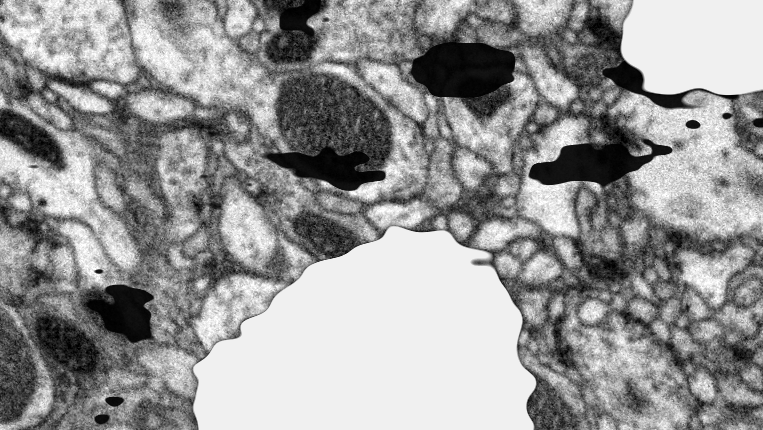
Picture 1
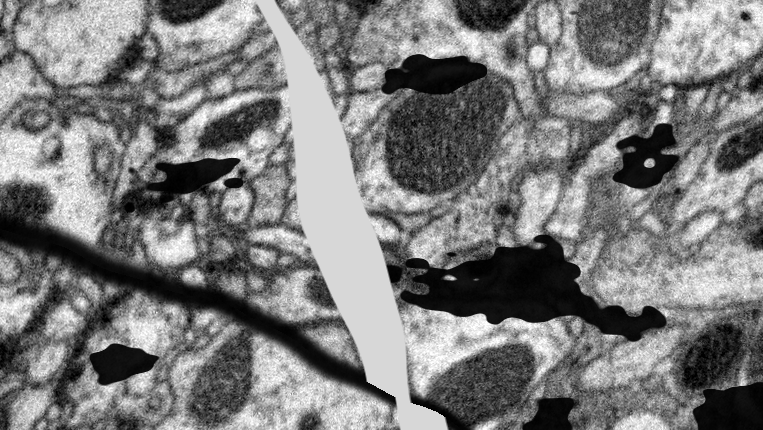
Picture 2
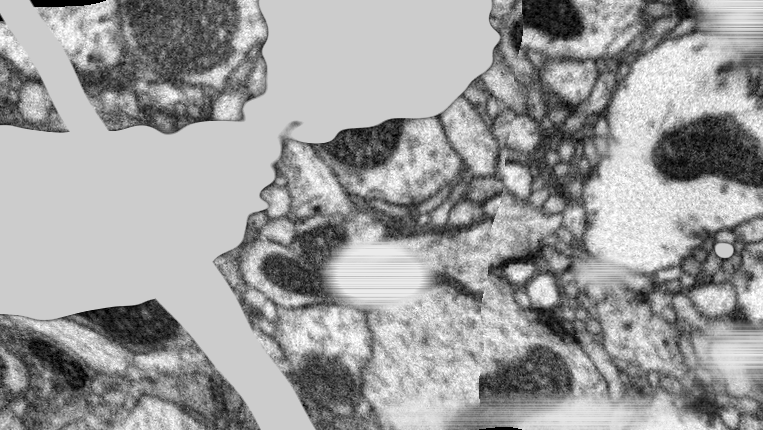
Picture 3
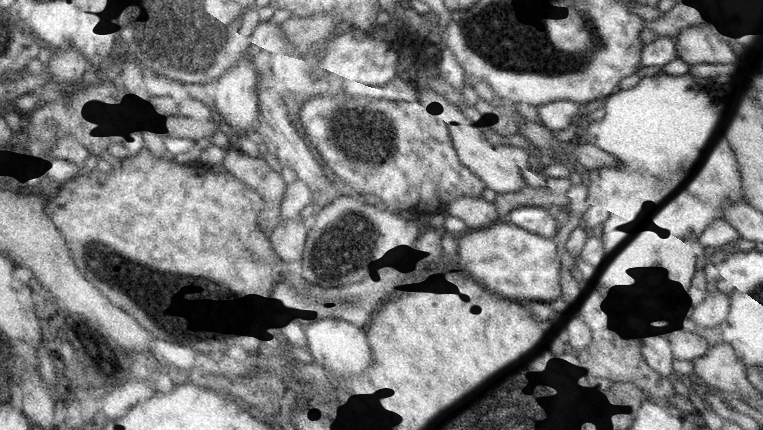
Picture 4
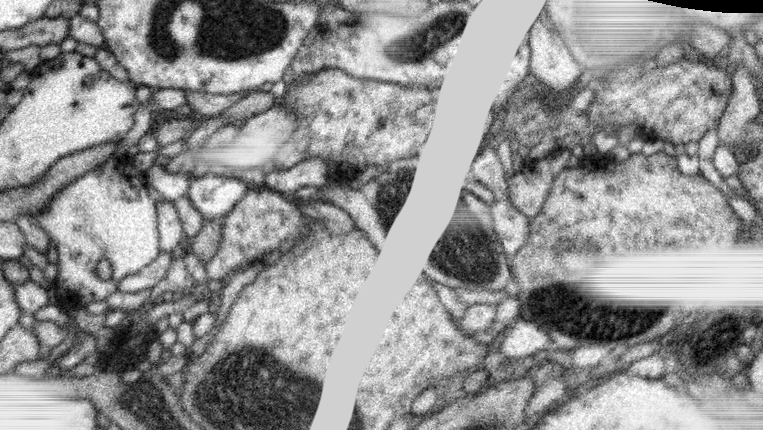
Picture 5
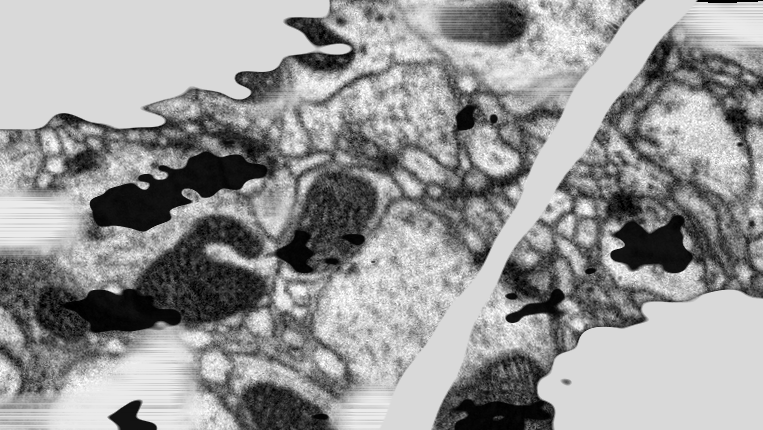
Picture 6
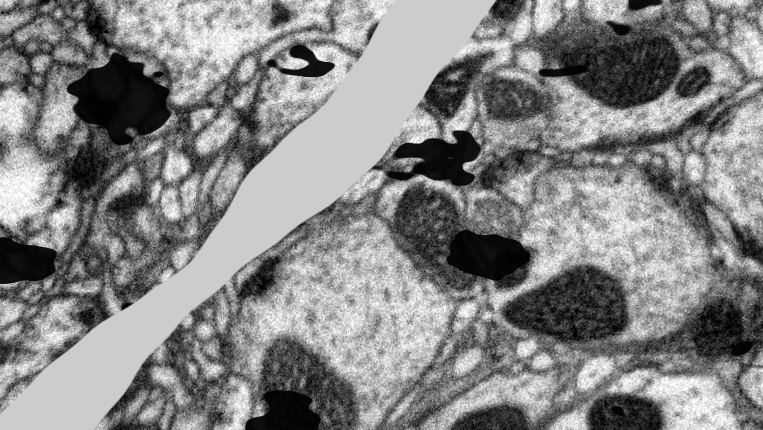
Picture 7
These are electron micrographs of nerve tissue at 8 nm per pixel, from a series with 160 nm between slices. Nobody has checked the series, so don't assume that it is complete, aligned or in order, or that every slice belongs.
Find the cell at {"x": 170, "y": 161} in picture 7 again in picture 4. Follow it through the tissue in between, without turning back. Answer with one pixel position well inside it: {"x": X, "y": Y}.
{"x": 536, "y": 220}

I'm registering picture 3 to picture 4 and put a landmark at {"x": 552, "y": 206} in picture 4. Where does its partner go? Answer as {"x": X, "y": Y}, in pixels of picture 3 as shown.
{"x": 542, "y": 164}

